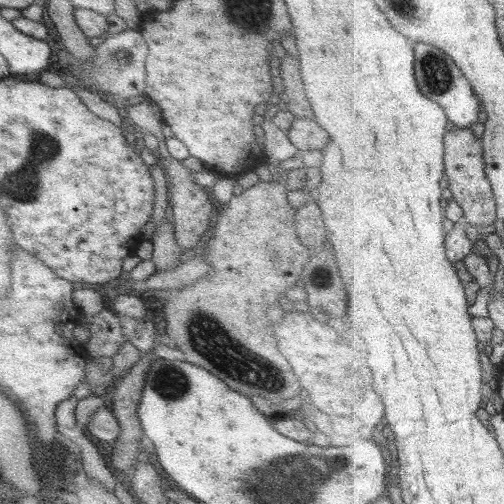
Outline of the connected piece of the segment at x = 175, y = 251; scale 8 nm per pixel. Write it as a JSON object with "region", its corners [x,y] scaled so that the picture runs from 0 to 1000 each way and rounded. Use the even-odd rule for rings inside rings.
{"region":[[[323,433],[298,480],[302,482],[300,516],[312,542],[327,540],[355,524],[361,492],[347,482],[343,442],[339,438]]]}

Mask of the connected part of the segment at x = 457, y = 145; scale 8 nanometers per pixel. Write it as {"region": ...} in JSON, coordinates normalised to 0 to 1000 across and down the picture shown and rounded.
{"region":[[[893,254],[883,268],[885,304],[881,310],[885,325],[885,349],[891,349],[891,375],[899,397],[919,417],[919,429],[935,446],[970,448],[986,440],[988,405],[962,339],[960,282],[958,274],[946,270],[933,254]]]}

